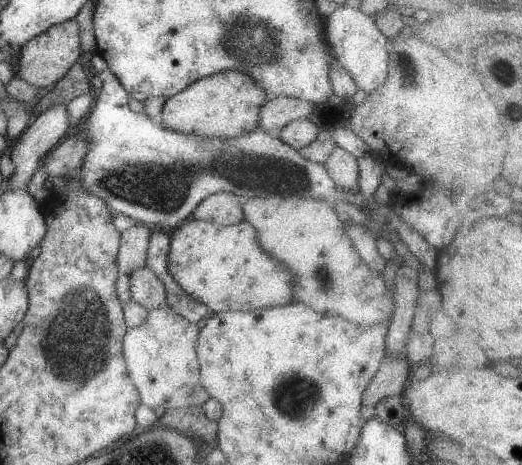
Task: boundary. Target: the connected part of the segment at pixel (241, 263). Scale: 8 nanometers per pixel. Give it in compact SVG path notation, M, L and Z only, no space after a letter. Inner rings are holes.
M188 217L169 232L171 240L165 257L167 272L190 297L201 301L214 314L286 305L290 303L290 279L293 273L285 265L268 257L256 241L255 233L256 230L244 219L225 226Z

